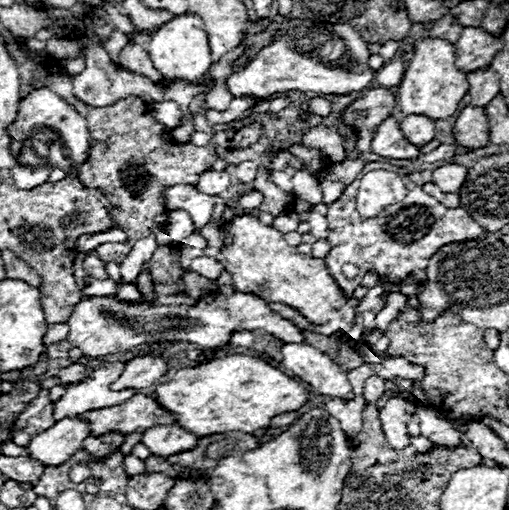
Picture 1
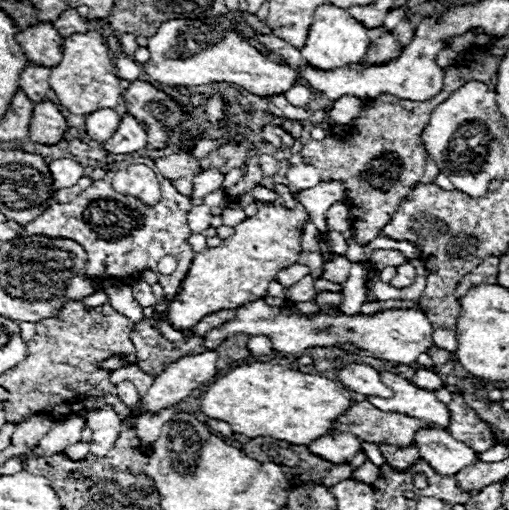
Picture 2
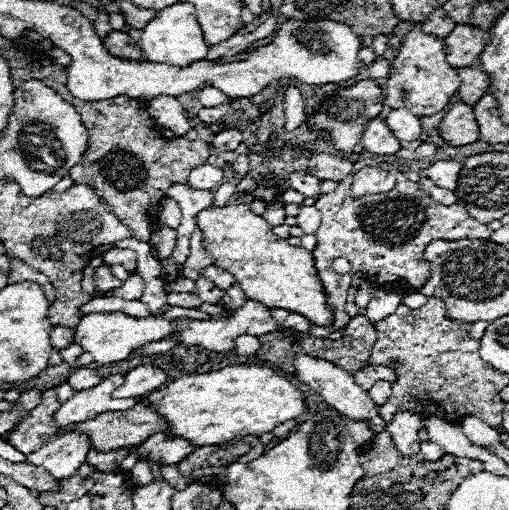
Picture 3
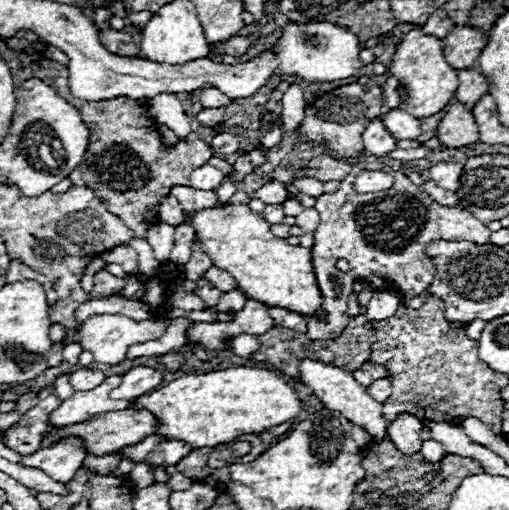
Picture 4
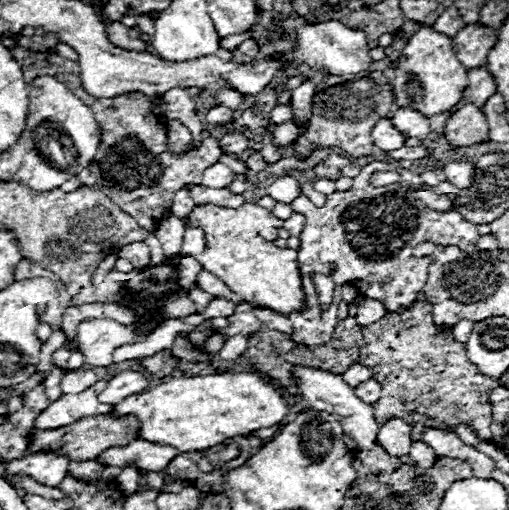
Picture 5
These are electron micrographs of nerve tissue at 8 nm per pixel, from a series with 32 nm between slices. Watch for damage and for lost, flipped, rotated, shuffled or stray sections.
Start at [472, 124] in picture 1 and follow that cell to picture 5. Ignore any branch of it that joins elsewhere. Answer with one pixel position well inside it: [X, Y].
[467, 128]

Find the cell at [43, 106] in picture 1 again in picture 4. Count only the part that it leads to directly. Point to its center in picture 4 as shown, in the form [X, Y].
[23, 158]

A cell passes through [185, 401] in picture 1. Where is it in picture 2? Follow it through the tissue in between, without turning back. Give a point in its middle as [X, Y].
[261, 400]

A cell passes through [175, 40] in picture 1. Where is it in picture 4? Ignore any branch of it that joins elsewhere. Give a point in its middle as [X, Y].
[174, 37]

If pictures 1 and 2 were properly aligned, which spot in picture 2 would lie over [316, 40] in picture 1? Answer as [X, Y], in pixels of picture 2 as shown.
[200, 34]

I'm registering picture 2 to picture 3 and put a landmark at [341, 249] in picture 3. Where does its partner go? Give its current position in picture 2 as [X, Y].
[167, 249]

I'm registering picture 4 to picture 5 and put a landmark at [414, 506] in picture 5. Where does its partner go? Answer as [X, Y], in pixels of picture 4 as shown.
[425, 503]

